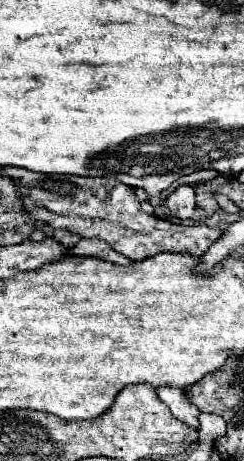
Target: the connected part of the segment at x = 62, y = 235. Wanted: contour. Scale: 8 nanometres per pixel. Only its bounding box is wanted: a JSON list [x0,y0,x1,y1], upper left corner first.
[53,230,81,248]

